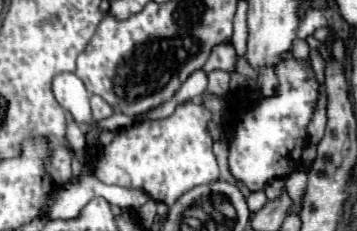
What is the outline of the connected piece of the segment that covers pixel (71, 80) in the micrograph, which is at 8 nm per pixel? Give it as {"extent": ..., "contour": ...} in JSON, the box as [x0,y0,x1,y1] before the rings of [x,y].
{"extent":[52,74,92,124],"contour":[[[58,74],[52,80],[52,92],[58,100],[58,104],[72,114],[76,122],[92,124],[92,112],[90,112],[90,94],[86,92],[82,80],[76,74]]]}

